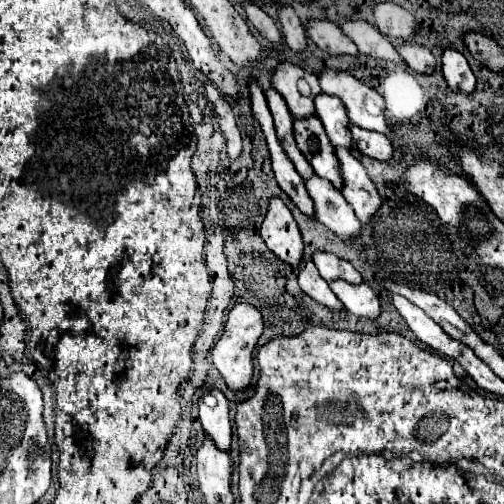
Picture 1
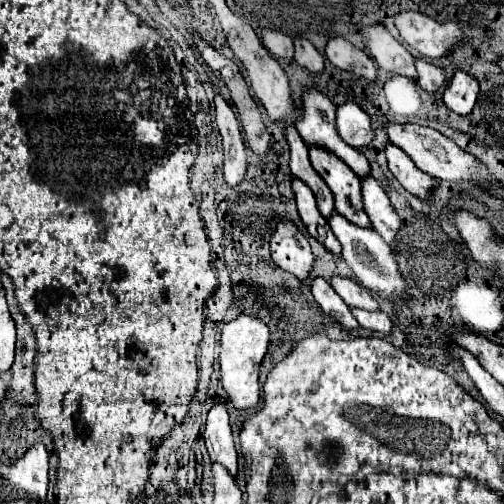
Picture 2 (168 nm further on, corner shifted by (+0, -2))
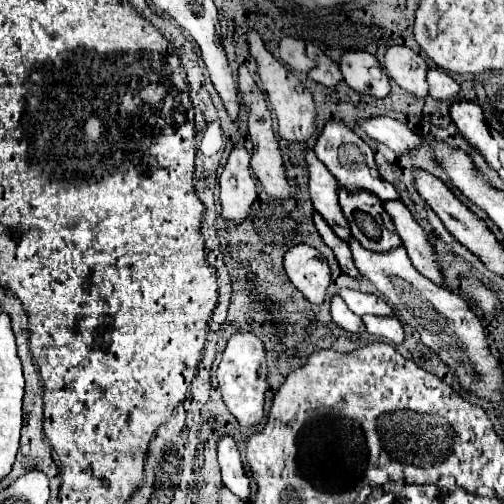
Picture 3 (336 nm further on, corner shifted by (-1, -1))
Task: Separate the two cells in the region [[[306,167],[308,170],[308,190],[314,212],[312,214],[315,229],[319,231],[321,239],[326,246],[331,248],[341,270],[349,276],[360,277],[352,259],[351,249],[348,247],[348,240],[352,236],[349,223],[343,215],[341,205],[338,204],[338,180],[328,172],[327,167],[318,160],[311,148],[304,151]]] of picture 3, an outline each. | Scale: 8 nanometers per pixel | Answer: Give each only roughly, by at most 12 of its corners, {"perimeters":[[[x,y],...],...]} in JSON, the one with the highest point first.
{"perimeters":[[[311,148],[304,155],[314,211],[340,240],[352,231],[338,204],[338,180]],[[319,212],[312,214],[315,229],[331,248],[341,270],[360,277],[348,241],[332,232]]]}

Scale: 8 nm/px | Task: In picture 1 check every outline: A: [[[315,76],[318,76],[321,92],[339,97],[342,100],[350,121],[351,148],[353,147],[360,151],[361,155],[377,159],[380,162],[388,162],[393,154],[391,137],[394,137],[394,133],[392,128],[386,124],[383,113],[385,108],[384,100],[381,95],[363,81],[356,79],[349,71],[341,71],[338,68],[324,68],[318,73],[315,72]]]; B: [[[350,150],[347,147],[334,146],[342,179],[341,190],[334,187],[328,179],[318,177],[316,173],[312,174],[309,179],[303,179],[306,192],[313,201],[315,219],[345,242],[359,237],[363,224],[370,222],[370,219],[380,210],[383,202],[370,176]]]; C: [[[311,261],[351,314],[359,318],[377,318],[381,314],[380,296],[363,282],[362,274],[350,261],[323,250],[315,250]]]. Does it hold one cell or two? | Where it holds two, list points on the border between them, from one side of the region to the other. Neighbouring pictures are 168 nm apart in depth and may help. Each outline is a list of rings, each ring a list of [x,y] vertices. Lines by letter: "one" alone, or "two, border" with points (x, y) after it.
A: two, border (350, 124), (355, 124), (367, 130), (381, 132), (390, 138)
B: two, border (341, 190), (341, 195), (362, 224)
C: two, border (362, 282), (354, 284), (339, 278), (334, 279), (329, 284)

